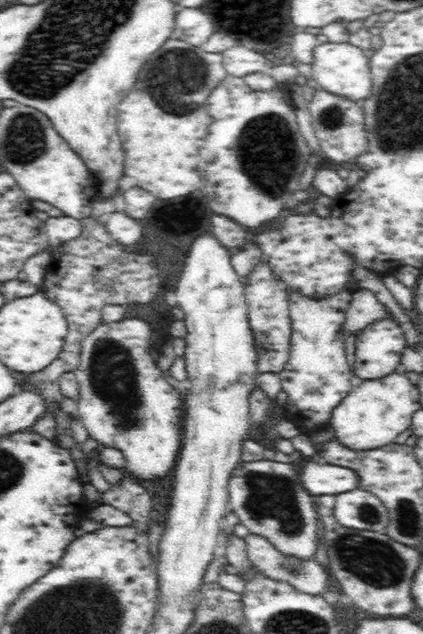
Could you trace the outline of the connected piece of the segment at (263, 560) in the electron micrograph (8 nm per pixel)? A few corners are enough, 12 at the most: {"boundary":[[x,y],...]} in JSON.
{"boundary":[[248,535],[249,559],[268,578],[312,596],[328,579],[316,561],[279,553],[265,537]]}

